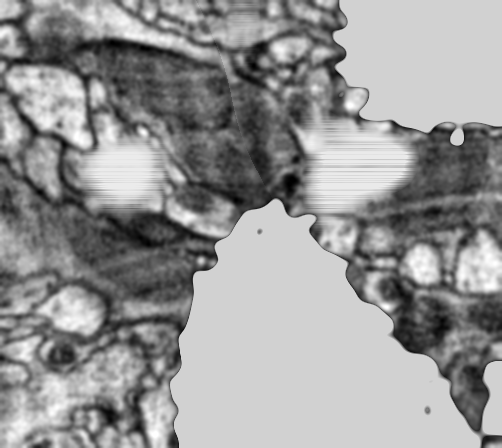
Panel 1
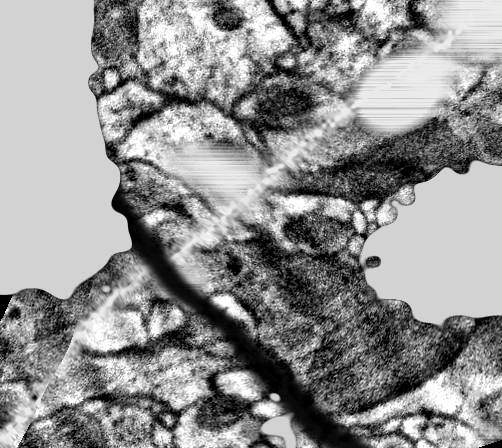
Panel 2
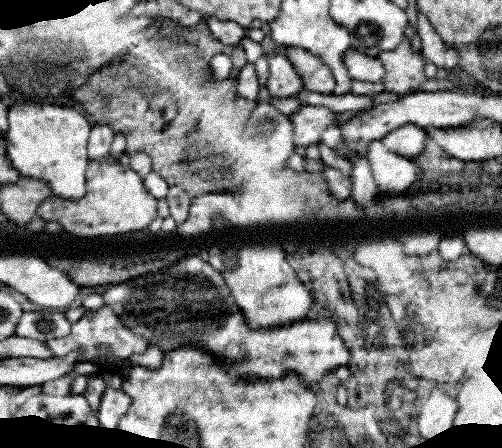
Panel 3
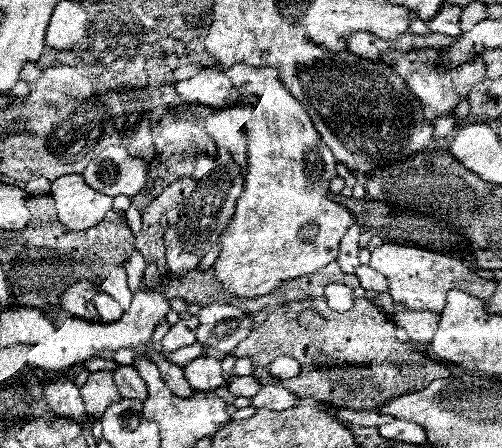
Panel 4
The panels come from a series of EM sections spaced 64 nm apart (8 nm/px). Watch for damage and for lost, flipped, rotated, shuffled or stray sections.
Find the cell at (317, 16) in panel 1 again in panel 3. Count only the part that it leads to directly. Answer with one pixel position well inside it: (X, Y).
(316, 78)

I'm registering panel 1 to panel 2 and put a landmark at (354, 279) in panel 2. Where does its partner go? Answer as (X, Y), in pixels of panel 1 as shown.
(192, 159)

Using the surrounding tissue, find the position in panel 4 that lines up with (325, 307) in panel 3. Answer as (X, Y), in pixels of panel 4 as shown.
(183, 119)

